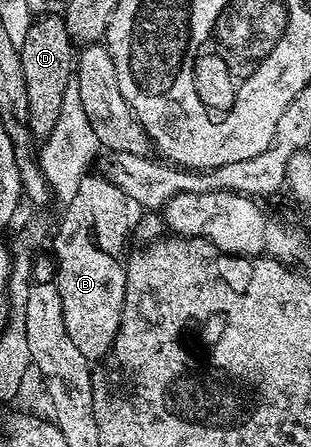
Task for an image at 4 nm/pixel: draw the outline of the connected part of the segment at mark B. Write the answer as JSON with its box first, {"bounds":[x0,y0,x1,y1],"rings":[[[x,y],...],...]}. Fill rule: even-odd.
{"bounds":[55,174,133,362],"rings":[[[88,174],[81,178],[81,186],[77,190],[73,202],[62,209],[63,221],[59,224],[59,233],[55,236],[55,268],[59,271],[57,290],[61,294],[61,306],[65,314],[65,330],[69,330],[69,338],[73,338],[77,350],[85,354],[88,362],[99,362],[110,352],[117,338],[117,330],[121,326],[121,310],[125,302],[125,251],[127,236],[133,232],[133,205],[121,189],[109,182],[102,174]]]}

